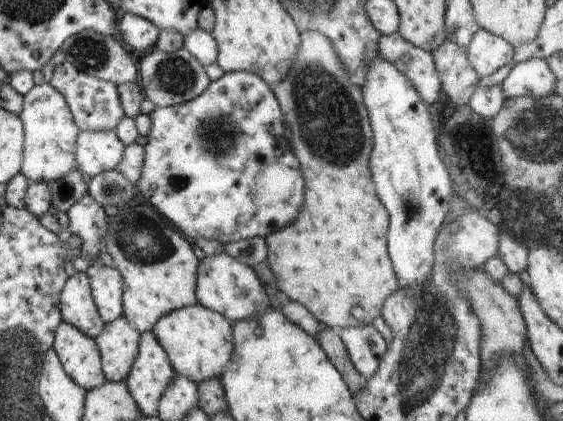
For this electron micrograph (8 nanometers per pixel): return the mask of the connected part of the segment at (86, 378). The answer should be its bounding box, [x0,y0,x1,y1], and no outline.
[52,321,106,391]

